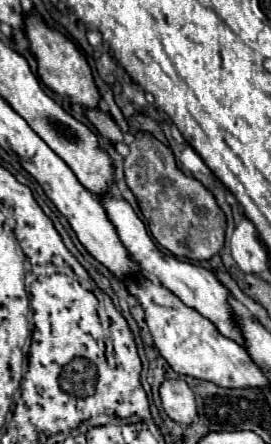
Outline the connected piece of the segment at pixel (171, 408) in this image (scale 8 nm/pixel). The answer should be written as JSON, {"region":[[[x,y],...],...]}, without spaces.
{"region":[[[165,380],[159,388],[161,404],[165,414],[179,424],[191,424],[197,416],[197,404],[195,394],[187,386],[185,380]]]}

